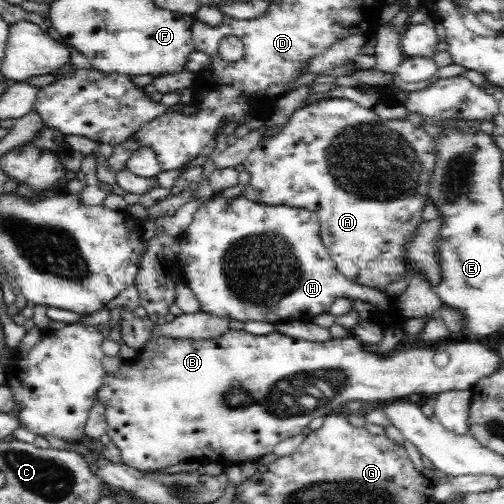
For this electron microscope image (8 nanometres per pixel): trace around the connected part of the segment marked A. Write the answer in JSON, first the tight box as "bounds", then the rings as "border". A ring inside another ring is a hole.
{"bounds":[241,98,436,292],"border":[[[346,98],[321,99],[297,108],[284,126],[279,127],[273,135],[262,139],[258,147],[250,152],[248,158],[241,164],[244,166],[244,170],[250,174],[250,180],[248,184],[243,186],[241,195],[248,200],[264,205],[286,205],[314,211],[320,221],[321,232],[319,236],[322,238],[323,244],[330,254],[330,259],[336,265],[338,272],[346,278],[346,281],[360,284],[366,288],[378,288],[378,291],[385,292],[388,284],[394,284],[401,280],[408,281],[411,277],[411,272],[408,270],[411,266],[409,254],[406,252],[417,238],[420,224],[424,222],[422,212],[424,212],[424,207],[429,204],[427,189],[430,188],[430,176],[434,174],[436,164],[435,141],[435,137],[426,133],[422,127],[415,126],[408,119],[404,121],[384,120],[378,117],[373,108],[364,108],[357,102]]]}

